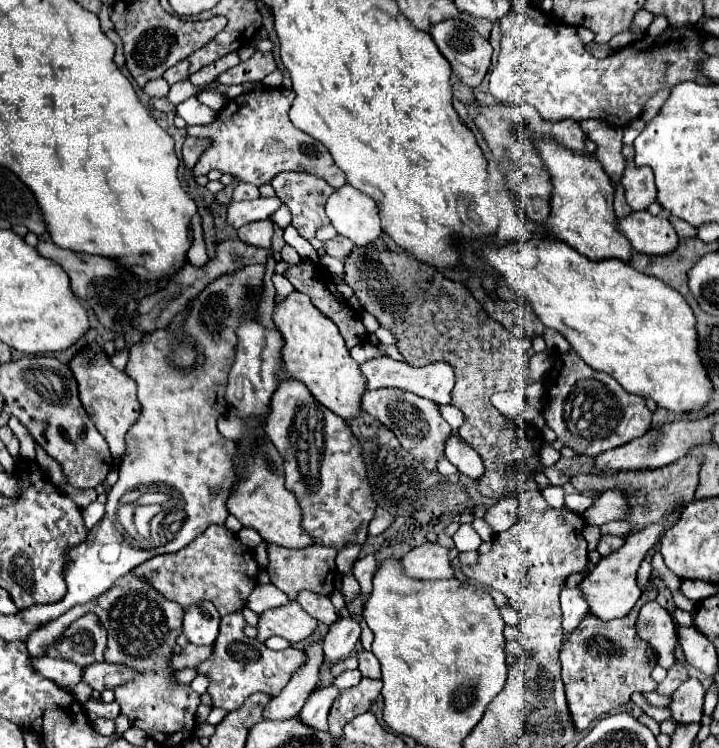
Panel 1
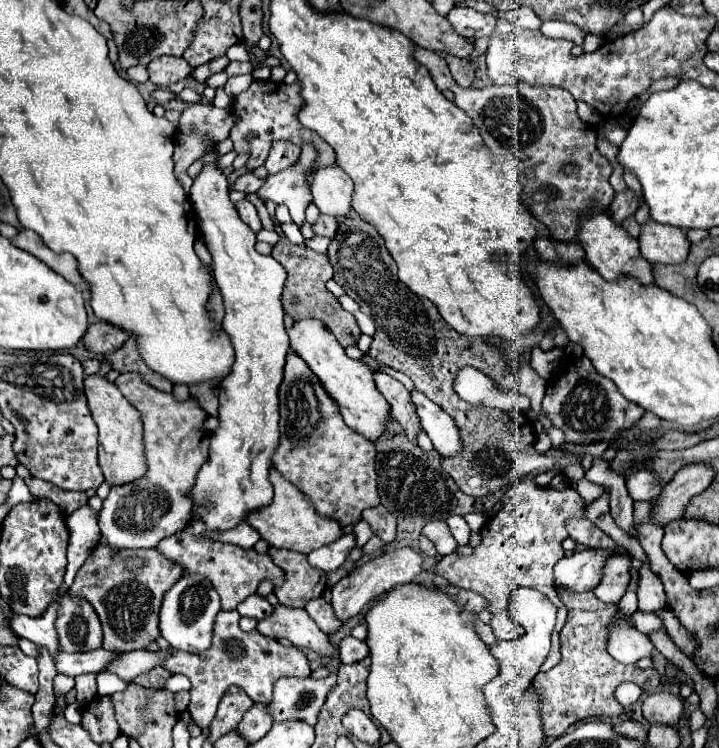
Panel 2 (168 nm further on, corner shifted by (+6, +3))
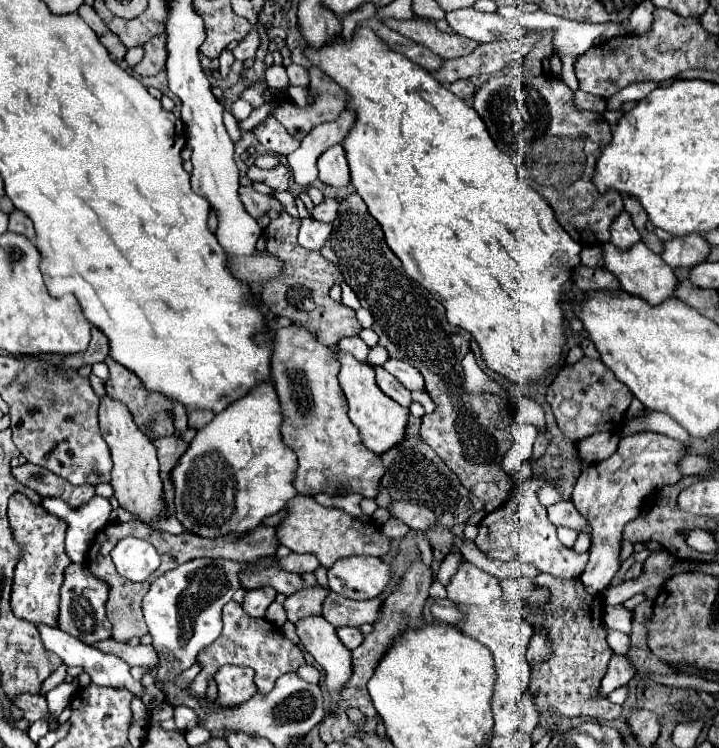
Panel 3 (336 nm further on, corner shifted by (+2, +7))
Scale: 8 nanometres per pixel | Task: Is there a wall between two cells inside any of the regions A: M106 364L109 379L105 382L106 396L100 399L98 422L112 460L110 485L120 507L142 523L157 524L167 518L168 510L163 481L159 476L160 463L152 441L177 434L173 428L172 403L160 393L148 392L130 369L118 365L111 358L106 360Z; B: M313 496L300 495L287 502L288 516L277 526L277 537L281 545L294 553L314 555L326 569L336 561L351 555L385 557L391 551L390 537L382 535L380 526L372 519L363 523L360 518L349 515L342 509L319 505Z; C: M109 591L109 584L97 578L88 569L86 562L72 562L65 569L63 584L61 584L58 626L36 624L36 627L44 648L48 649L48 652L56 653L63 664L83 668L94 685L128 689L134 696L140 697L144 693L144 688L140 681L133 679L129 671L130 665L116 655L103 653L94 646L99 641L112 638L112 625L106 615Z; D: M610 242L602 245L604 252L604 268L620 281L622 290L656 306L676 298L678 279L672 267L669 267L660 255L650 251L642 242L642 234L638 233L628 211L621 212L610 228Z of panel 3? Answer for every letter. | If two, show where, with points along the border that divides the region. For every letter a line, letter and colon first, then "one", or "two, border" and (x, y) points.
A: two, border (105, 396), (119, 400), (130, 413), (134, 424), (151, 441)
B: one
C: two, border (58, 625), (64, 632), (93, 646)
D: two, border (610, 241), (621, 250), (626, 250), (636, 242), (641, 242)

